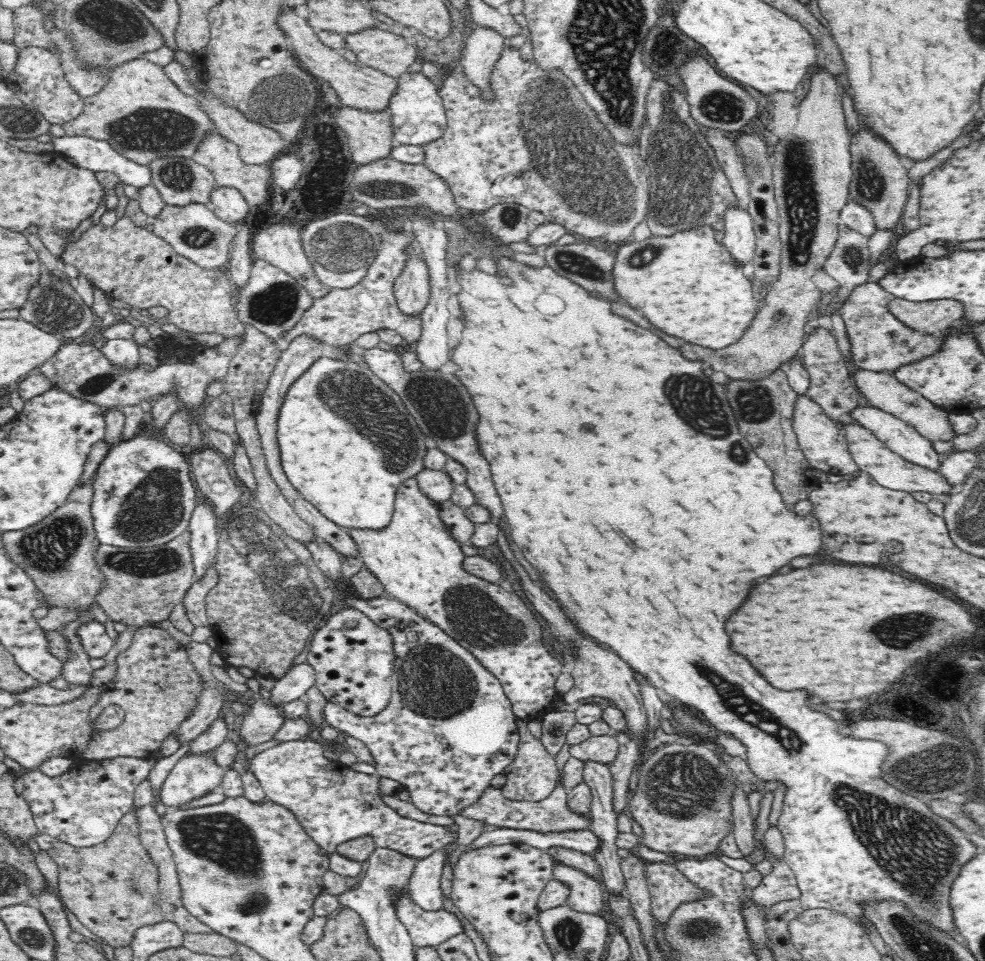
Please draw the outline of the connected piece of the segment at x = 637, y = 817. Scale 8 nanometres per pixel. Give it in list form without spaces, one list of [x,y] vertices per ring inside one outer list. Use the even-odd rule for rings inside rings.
[[[672,743],[662,745],[654,749],[639,767],[639,783],[629,800],[627,809],[631,816],[644,832],[642,844],[656,850],[656,852],[672,852],[682,856],[695,856],[696,858],[707,857],[712,852],[719,852],[720,841],[733,830],[730,814],[730,796],[734,792],[734,780],[739,780],[744,792],[760,790],[764,793],[768,790],[775,791],[781,786],[777,780],[762,780],[758,778],[749,767],[747,760],[740,756],[724,754],[716,756],[709,745],[690,743],[682,745]]]

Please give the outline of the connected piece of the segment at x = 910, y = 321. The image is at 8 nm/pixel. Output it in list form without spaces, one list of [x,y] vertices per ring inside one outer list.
[[[894,298],[888,308],[900,322],[918,332],[941,332],[965,316],[964,304],[954,299],[912,302]]]

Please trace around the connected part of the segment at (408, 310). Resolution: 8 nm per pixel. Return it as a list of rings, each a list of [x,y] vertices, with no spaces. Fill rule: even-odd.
[[[414,242],[404,248],[408,260],[394,280],[393,295],[404,315],[420,317],[430,302],[431,284],[428,265],[415,249]]]

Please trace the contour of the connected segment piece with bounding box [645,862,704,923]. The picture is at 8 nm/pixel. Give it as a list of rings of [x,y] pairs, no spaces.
[[[646,862],[645,875],[650,893],[651,912],[662,923],[682,902],[702,898],[704,891],[690,883],[686,876],[669,862]]]

